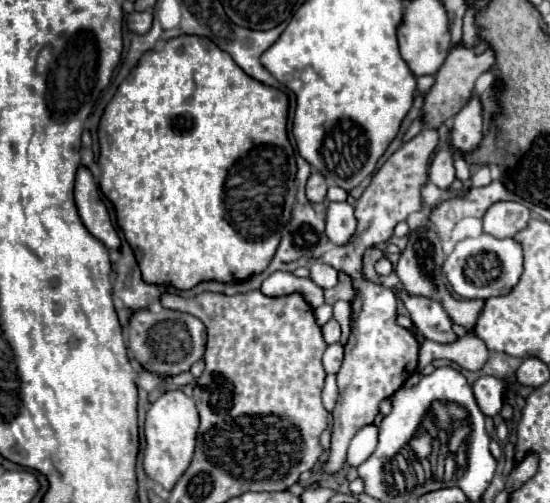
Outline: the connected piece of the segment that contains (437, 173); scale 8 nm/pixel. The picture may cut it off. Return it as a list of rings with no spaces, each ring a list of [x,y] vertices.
[[[438,149],[430,167],[428,167],[428,181],[438,185],[440,189],[448,189],[454,181],[454,155],[448,149]]]

